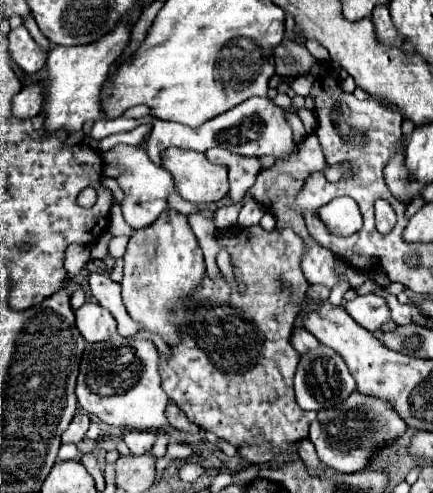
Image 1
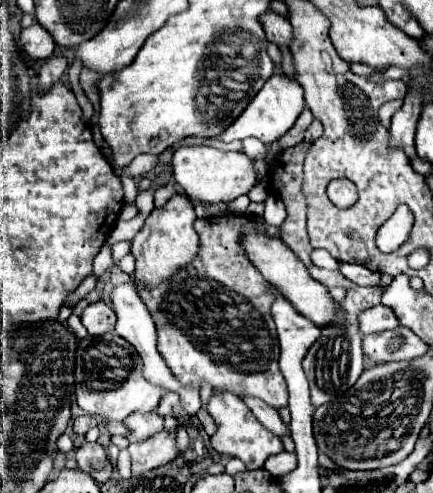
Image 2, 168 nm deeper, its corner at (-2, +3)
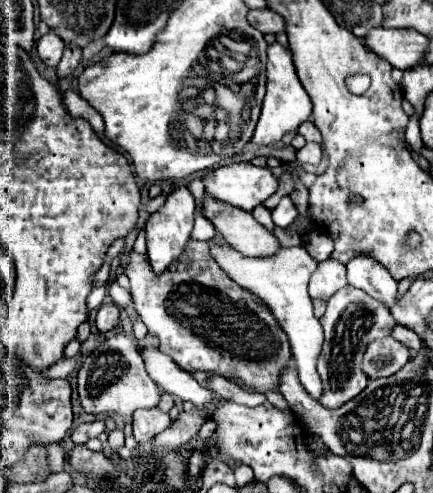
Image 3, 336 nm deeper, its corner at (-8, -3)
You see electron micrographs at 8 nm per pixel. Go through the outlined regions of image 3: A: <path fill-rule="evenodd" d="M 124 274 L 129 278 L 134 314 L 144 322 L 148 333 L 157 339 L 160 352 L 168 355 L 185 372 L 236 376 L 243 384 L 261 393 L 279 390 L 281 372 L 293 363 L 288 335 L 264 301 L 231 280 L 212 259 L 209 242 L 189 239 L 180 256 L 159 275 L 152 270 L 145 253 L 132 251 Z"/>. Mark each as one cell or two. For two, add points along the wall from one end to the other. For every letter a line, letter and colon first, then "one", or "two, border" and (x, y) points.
A: one

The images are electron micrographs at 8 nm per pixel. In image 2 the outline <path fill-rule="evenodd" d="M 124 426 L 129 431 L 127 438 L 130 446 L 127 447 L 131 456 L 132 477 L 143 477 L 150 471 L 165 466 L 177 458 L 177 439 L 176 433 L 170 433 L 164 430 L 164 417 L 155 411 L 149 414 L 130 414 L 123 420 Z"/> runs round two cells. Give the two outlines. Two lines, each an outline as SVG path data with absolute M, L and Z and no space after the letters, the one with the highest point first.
M155 411L149 414L130 414L123 423L129 431L127 438L130 443L145 441L164 429L164 417Z
M164 429L142 442L130 443L132 477L143 477L150 471L165 466L177 458L176 433Z

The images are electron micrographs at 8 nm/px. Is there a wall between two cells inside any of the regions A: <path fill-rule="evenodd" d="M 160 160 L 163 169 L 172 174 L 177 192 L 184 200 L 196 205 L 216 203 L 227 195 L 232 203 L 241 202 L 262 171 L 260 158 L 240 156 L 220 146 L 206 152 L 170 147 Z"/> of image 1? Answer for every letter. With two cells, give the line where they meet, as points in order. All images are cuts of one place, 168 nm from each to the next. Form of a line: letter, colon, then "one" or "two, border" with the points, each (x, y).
A: two, border (205, 152), (205, 156), (211, 162), (224, 164), (227, 167), (229, 194)

